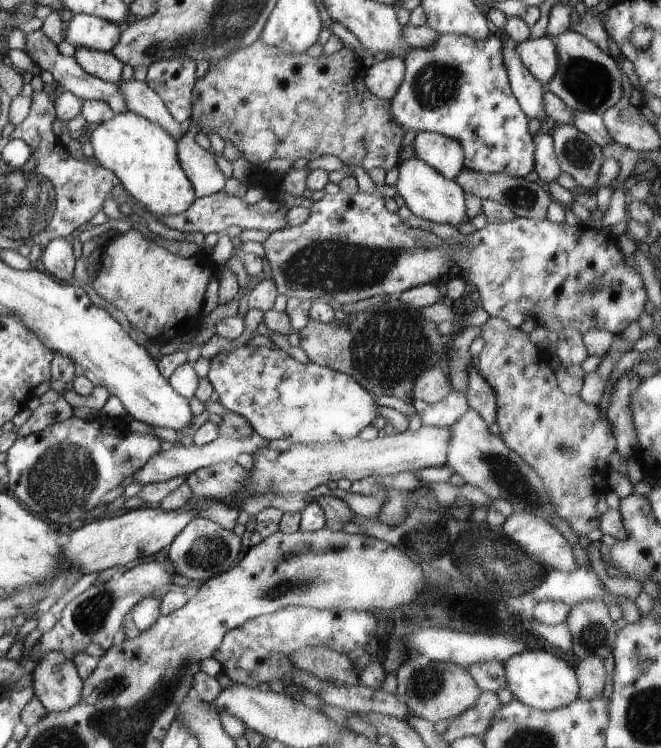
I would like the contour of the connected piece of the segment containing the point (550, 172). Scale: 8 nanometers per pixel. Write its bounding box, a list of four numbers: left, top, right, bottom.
[533,129,562,186]

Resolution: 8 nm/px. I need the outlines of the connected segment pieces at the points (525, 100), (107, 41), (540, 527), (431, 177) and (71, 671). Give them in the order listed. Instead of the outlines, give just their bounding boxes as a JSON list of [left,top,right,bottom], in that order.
[[502,38,546,121],[66,13,122,52],[502,511,579,572],[395,158,470,228],[32,651,84,712]]

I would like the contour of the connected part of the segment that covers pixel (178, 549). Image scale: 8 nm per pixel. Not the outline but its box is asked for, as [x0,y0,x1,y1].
[168,517,242,582]

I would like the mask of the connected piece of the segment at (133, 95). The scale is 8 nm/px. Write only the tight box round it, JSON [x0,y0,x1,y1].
[118,79,190,140]

